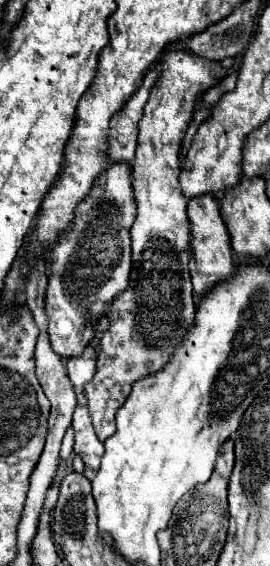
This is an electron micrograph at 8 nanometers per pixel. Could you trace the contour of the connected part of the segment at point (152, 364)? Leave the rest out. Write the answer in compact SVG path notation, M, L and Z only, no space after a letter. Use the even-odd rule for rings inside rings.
M182 48L170 50L162 58L162 74L150 92L150 100L146 102L144 116L140 120L140 136L138 136L138 148L136 148L136 160L132 164L132 186L134 186L134 198L136 198L136 220L130 228L130 240L132 240L132 272L130 272L130 284L124 292L120 292L112 300L112 310L108 314L108 328L104 330L100 338L100 352L98 352L98 372L94 378L84 386L84 396L88 400L90 418L96 430L96 436L104 442L110 434L114 434L114 414L116 410L126 402L126 396L132 390L132 384L136 380L142 380L146 376L152 376L154 372L160 372L166 362L170 362L170 356L178 350L178 344L182 344L184 336L188 334L188 328L194 326L196 318L196 304L192 294L192 282L190 282L190 220L186 216L186 204L188 200L182 196L178 188L178 174L180 174L180 142L186 134L188 122L192 118L194 100L200 92L212 88L218 82L218 76L224 76L226 70L220 68L218 62L204 60L198 56L188 54Z

